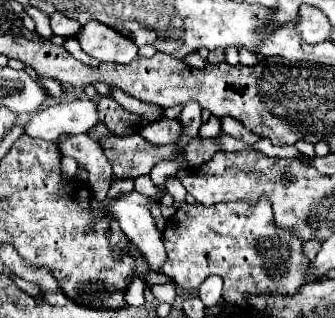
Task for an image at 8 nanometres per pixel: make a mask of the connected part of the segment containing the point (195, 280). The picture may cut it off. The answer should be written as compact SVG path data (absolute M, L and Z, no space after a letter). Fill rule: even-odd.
M260 198L254 206L248 202L222 202L214 206L184 202L166 222L162 240L166 248L166 262L160 266L162 274L170 276L176 286L188 292L198 290L208 276L218 274L224 280L224 300L230 302L238 302L242 294L294 294L294 290L306 282L306 278L302 278L302 270L310 266L310 262L302 256L302 240L274 226L268 198Z

